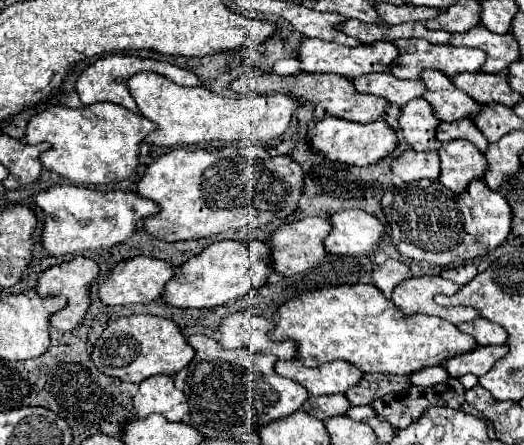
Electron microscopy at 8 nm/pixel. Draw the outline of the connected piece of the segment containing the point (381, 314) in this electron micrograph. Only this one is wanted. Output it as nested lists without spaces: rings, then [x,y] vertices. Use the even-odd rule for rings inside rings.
[[[353,283],[353,285],[329,285],[315,291],[309,291],[301,297],[289,299],[279,307],[279,323],[271,331],[271,337],[277,341],[291,339],[297,343],[297,359],[307,367],[317,367],[319,363],[329,363],[335,359],[349,361],[361,371],[367,373],[391,373],[391,375],[411,375],[431,365],[443,365],[449,357],[469,353],[477,347],[471,335],[457,331],[457,327],[445,319],[429,317],[423,313],[405,315],[401,313],[391,299],[387,299],[371,283]]]

